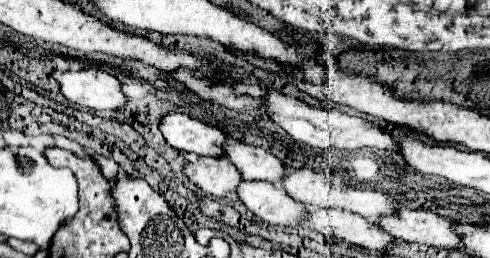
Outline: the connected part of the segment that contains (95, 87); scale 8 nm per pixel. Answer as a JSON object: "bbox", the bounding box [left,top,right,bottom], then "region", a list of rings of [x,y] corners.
{"bbox":[51,68,125,110],"region":[[[85,68],[79,72],[51,72],[51,78],[59,82],[61,94],[89,110],[119,110],[125,106],[125,94],[121,92],[121,82],[105,70]]]}

